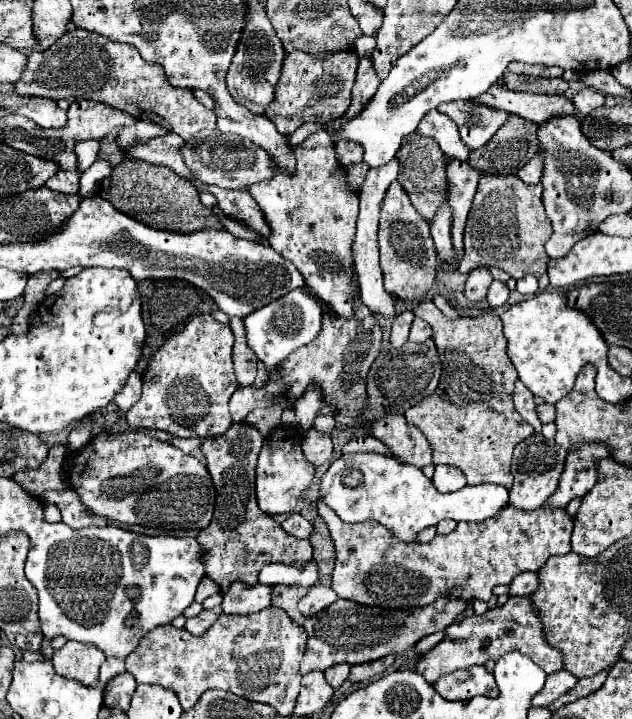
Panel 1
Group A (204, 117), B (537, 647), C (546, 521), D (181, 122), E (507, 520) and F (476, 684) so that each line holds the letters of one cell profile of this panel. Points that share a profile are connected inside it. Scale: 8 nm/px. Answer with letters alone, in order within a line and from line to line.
A D
B
C E
F

